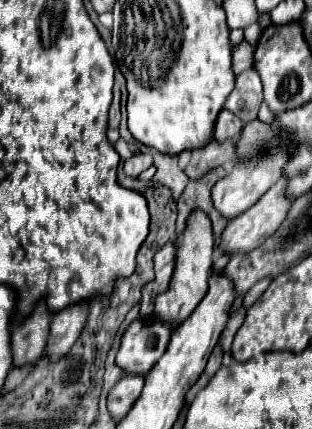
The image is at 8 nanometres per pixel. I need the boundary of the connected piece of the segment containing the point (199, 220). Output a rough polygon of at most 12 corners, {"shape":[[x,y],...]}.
{"shape":[[194,209],[176,235],[174,275],[152,317],[180,325],[208,291],[210,217]]}

